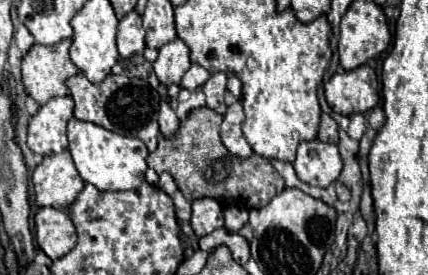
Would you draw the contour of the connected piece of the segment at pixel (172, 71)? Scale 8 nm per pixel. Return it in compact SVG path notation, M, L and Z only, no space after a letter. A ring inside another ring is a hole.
M175 39L175 41L171 41L159 49L159 57L155 59L153 69L155 69L157 79L165 87L169 87L173 83L175 85L181 83L189 65L191 65L191 61L189 61L187 45L181 39Z

